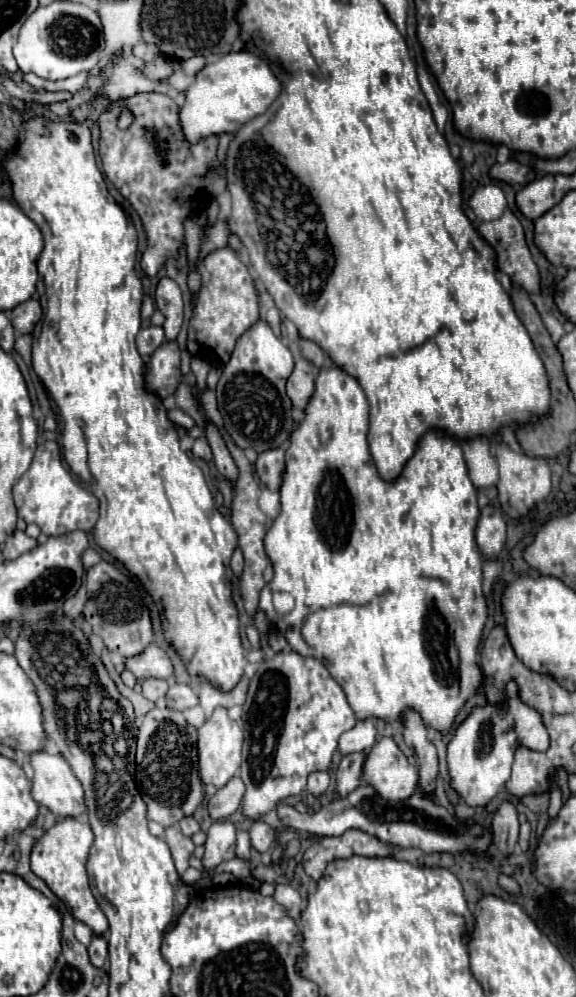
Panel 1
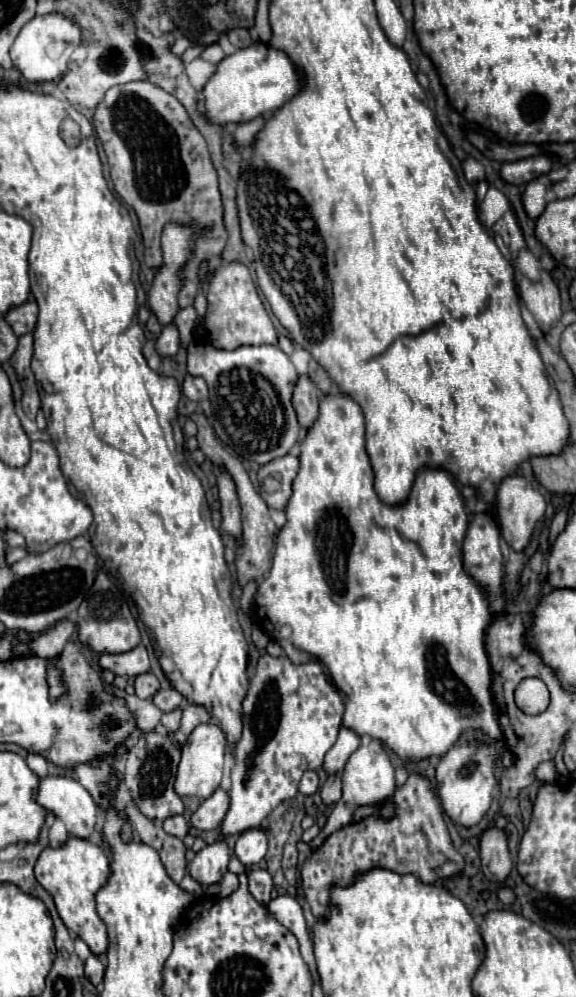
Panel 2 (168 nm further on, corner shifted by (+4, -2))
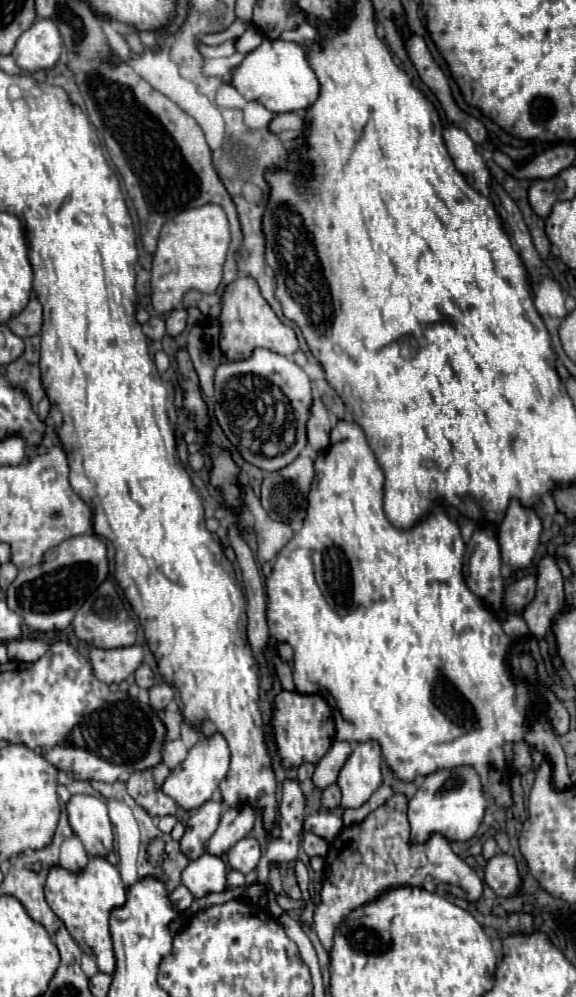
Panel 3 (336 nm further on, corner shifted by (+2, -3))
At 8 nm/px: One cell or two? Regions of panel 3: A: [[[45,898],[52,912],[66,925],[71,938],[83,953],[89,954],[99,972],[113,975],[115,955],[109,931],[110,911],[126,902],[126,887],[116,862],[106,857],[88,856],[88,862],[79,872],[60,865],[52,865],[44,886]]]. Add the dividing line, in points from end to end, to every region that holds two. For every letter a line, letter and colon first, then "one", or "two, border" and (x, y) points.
A: one

